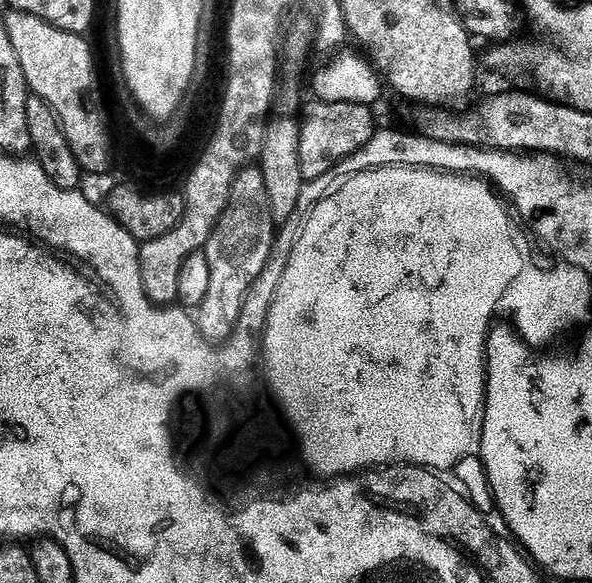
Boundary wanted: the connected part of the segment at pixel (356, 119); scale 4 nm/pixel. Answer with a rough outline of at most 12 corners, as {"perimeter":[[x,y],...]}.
{"perimeter":[[340,102],[300,124],[306,182],[332,172],[377,130],[368,106]]}

